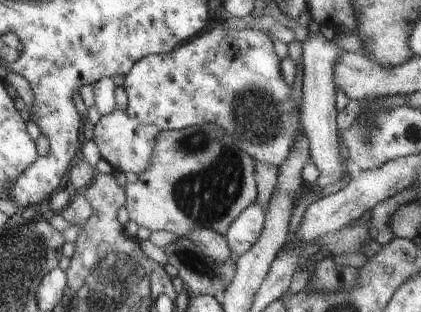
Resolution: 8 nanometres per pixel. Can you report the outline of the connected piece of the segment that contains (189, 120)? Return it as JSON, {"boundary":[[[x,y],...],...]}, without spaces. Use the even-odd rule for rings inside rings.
{"boundary":[[[216,27],[210,32],[204,32],[197,38],[192,38],[190,42],[181,44],[180,48],[175,48],[169,53],[161,53],[145,56],[140,59],[131,71],[124,77],[124,87],[127,92],[128,104],[125,109],[114,109],[109,115],[102,115],[98,123],[94,127],[93,141],[96,143],[101,157],[114,168],[115,171],[134,172],[140,174],[146,171],[152,164],[152,156],[154,152],[154,140],[164,131],[173,131],[174,129],[183,129],[184,127],[201,125],[204,123],[214,123],[217,127],[222,127],[226,132],[229,132],[235,143],[244,151],[247,152],[256,162],[267,162],[280,166],[291,154],[291,144],[295,141],[295,136],[302,133],[302,128],[299,122],[298,104],[294,101],[294,93],[292,87],[287,85],[287,81],[282,76],[282,60],[275,51],[275,43],[270,39],[268,32],[257,29],[243,29],[235,31],[224,27]]]}

